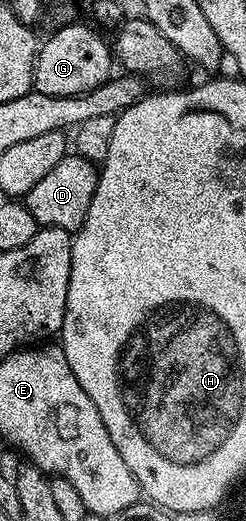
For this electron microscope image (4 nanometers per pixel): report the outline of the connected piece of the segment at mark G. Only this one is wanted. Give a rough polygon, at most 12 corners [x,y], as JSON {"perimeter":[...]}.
{"perimeter":[[93,28],[44,37],[36,91],[81,96],[110,79],[115,56]]}

